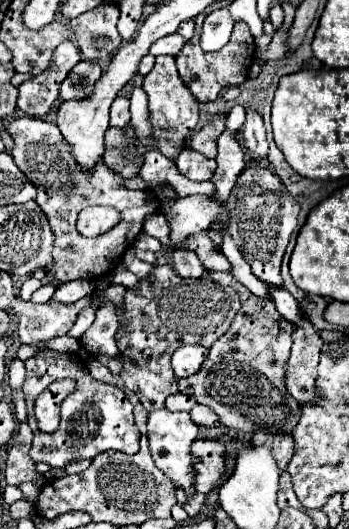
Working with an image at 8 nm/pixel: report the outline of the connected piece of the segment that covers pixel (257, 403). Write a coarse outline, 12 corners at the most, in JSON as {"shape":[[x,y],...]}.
{"shape":[[231,273],[241,309],[201,373],[179,381],[241,433],[291,435],[295,325]]}

